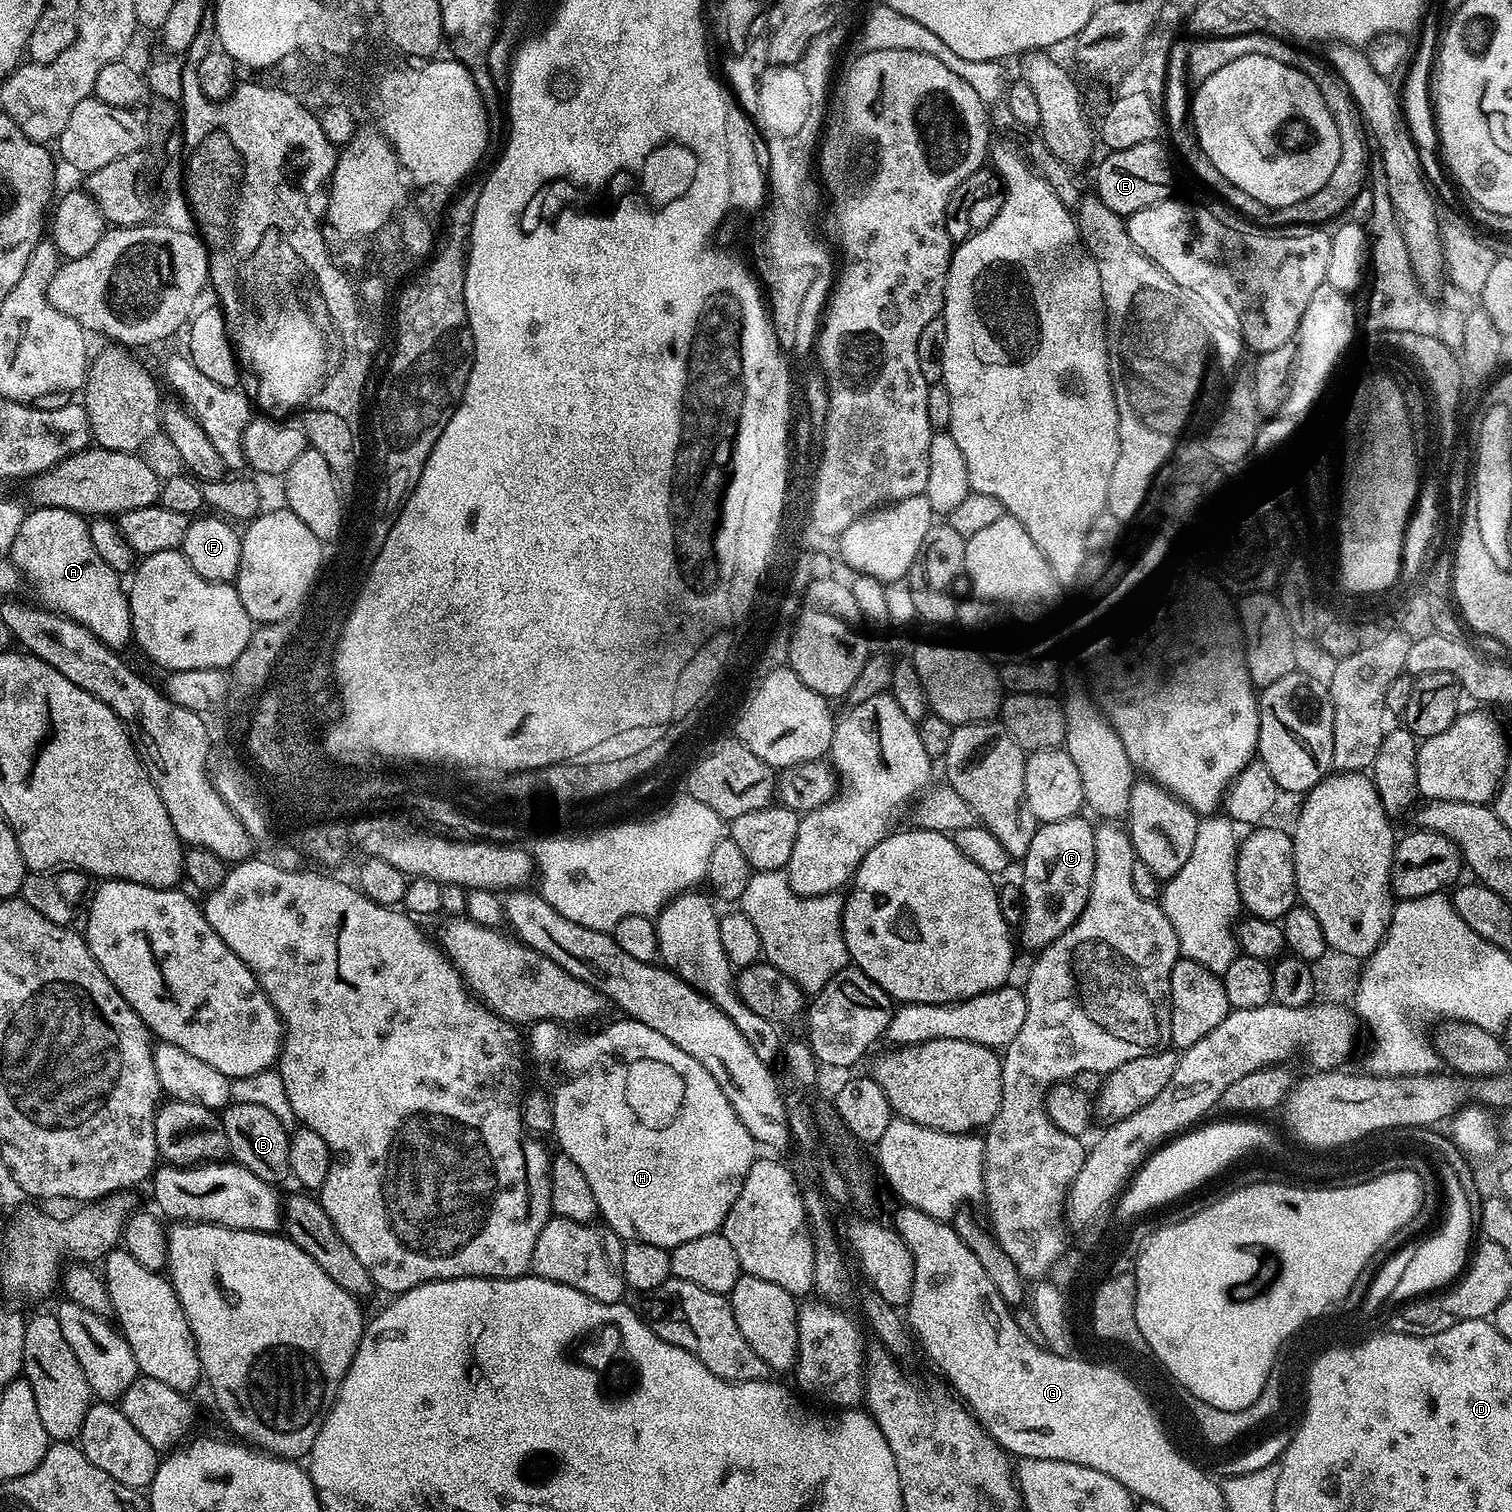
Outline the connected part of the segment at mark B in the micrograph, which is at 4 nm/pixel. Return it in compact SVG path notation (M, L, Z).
M233 1102L223 1109L222 1119L228 1150L235 1163L250 1170L250 1174L262 1178L262 1182L273 1186L280 1186L284 1179L287 1181L291 1177L289 1129L282 1122L278 1122L278 1118L274 1118L274 1114L266 1110L266 1106Z

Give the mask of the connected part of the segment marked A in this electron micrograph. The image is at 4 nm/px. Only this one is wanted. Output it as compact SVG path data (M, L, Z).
M33 507L32 513L25 515L20 521L20 529L12 543L10 559L21 577L32 583L36 596L47 611L58 612L62 616L80 624L86 630L113 650L124 650L133 639L132 615L128 609L128 594L125 585L120 585L121 573L115 572L106 562L102 562L98 550L94 550L94 542L90 542L89 521L78 512L61 508Z

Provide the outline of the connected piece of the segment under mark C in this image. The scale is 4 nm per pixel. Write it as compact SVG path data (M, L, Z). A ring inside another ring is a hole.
M1077 814L1058 822L1040 824L1030 842L1030 850L1022 858L1024 933L1018 936L1018 940L1033 950L1053 944L1082 914L1088 901L1094 878L1096 833L1093 825L1088 825L1082 817Z

